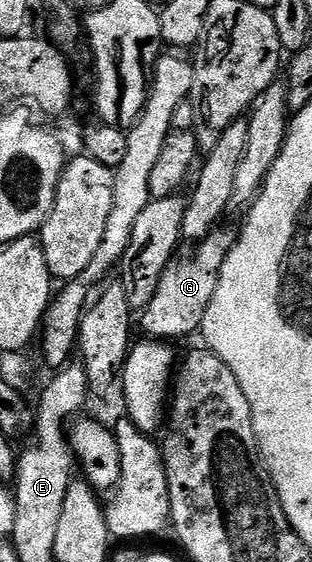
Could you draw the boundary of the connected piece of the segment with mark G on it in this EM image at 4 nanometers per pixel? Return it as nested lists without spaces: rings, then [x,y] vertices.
[[[216,227],[215,231],[210,232],[204,240],[198,241],[194,245],[195,257],[192,260],[182,260],[176,258],[169,262],[169,266],[165,266],[165,274],[161,274],[161,282],[157,286],[157,294],[153,294],[153,302],[149,302],[147,308],[142,309],[143,328],[148,337],[164,342],[175,342],[178,336],[191,336],[200,331],[203,327],[203,319],[205,318],[205,310],[209,306],[209,302],[213,302],[213,294],[219,285],[219,271],[225,262],[225,258],[229,254],[229,250],[235,247],[237,239],[234,231]]]

